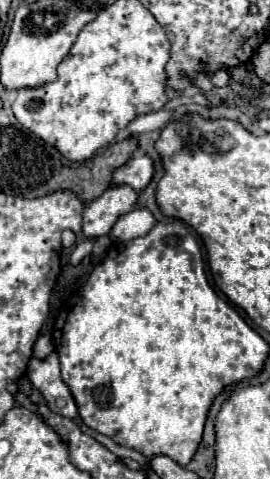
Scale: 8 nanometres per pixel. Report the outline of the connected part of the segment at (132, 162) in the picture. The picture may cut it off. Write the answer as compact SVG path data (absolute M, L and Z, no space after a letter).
M136 155L134 159L128 159L122 167L118 167L112 173L112 185L130 185L134 191L142 191L154 175L152 159L146 155Z

